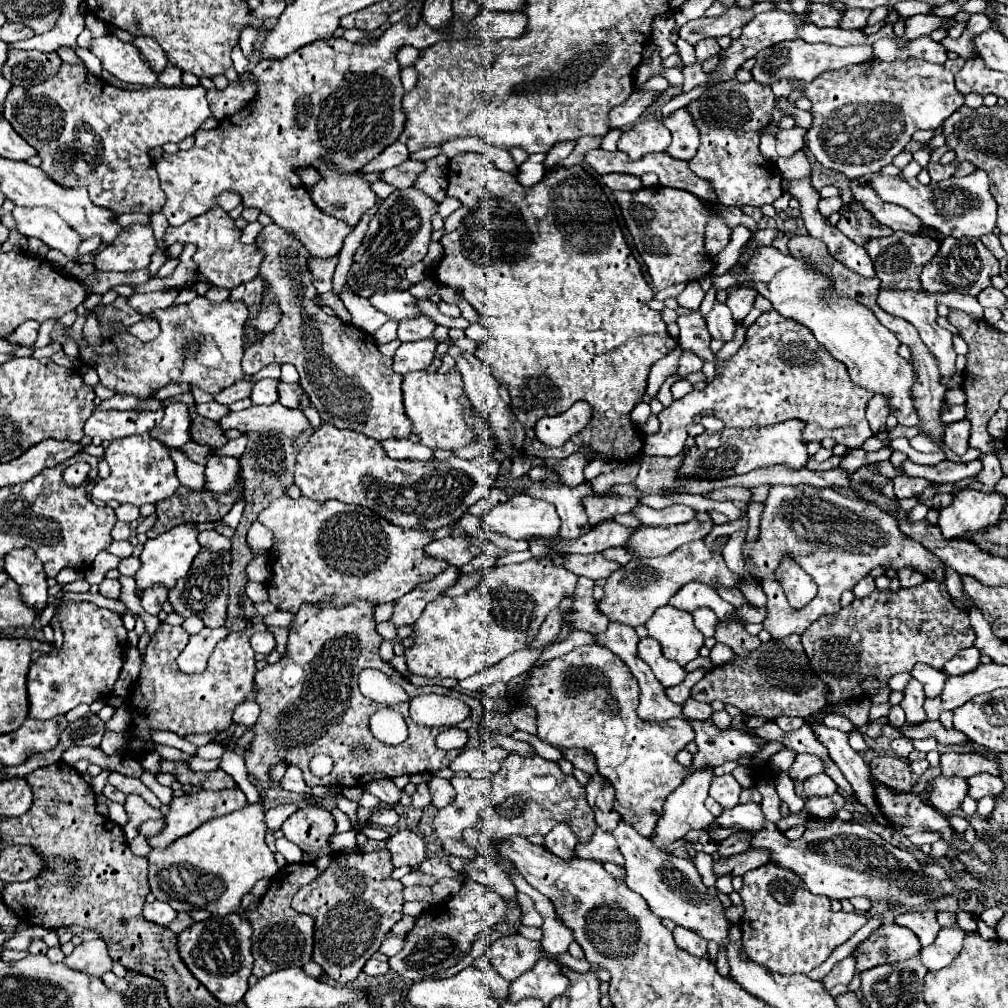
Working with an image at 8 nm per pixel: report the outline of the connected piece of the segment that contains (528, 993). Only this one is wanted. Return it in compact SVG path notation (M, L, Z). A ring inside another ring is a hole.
M539 959L523 977L509 985L509 997L521 1001L525 997L539 997L549 1005L557 995L565 993L567 979L559 973L559 965L549 959Z

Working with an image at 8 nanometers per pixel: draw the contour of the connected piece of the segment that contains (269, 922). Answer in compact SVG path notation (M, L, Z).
M311 863L285 865L273 877L273 885L261 897L259 905L251 911L241 913L241 917L247 919L253 927L251 953L253 953L253 959L255 959L255 965L253 965L253 975L255 977L265 977L265 975L269 975L273 971L279 971L279 969L285 969L285 967L303 967L305 963L311 961L313 919L309 915L301 915L295 909L291 909L291 899L301 887L305 887L307 883L317 879L319 875L321 875L321 871Z

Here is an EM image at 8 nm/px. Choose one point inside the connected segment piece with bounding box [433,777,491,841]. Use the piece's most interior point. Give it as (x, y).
(472, 794)

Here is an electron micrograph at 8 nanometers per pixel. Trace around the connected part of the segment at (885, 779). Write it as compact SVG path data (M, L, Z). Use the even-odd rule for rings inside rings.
M875 757L871 763L871 777L889 787L893 793L909 793L913 783L911 783L911 771L905 759L897 757Z

